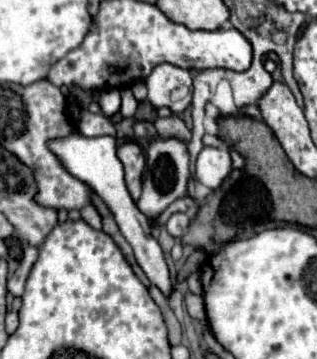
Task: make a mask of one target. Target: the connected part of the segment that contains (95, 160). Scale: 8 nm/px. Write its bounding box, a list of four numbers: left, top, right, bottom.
[49,132,173,296]

